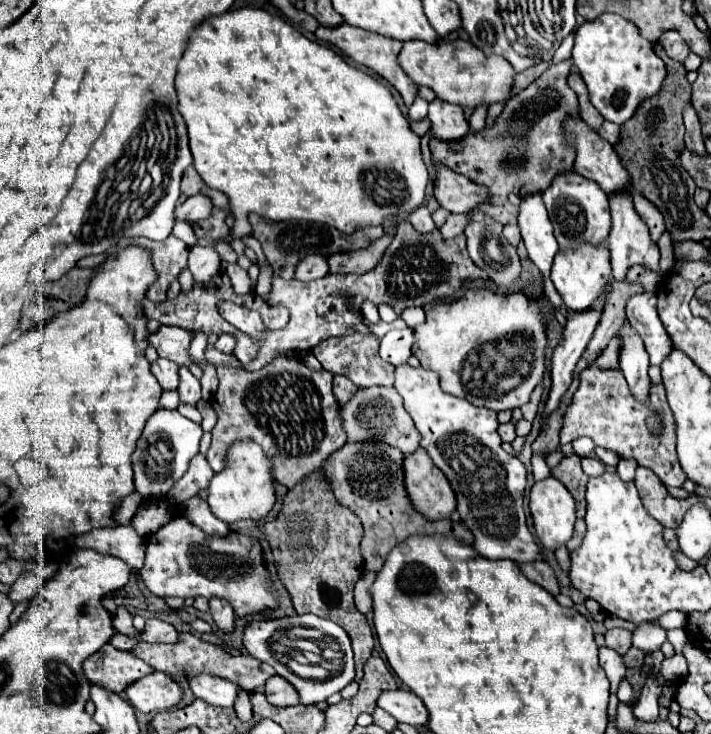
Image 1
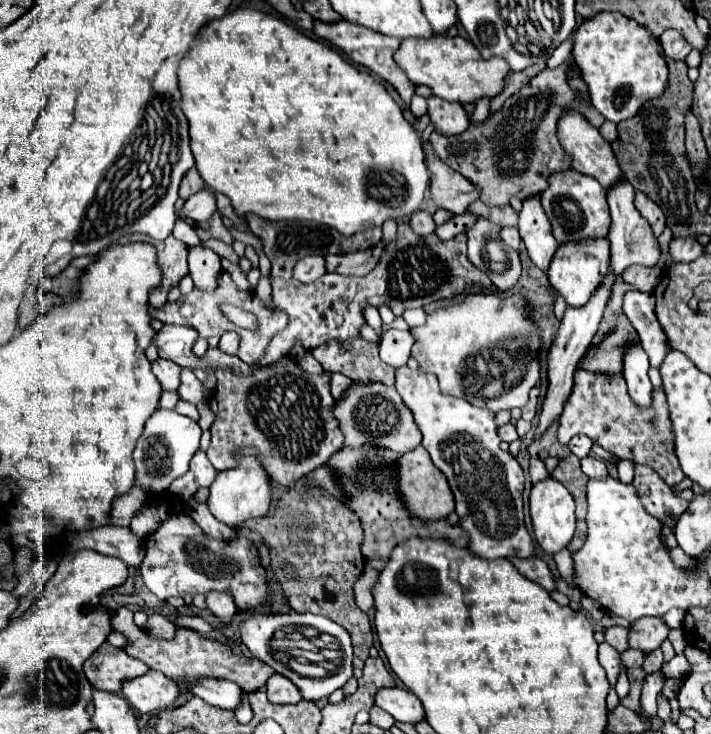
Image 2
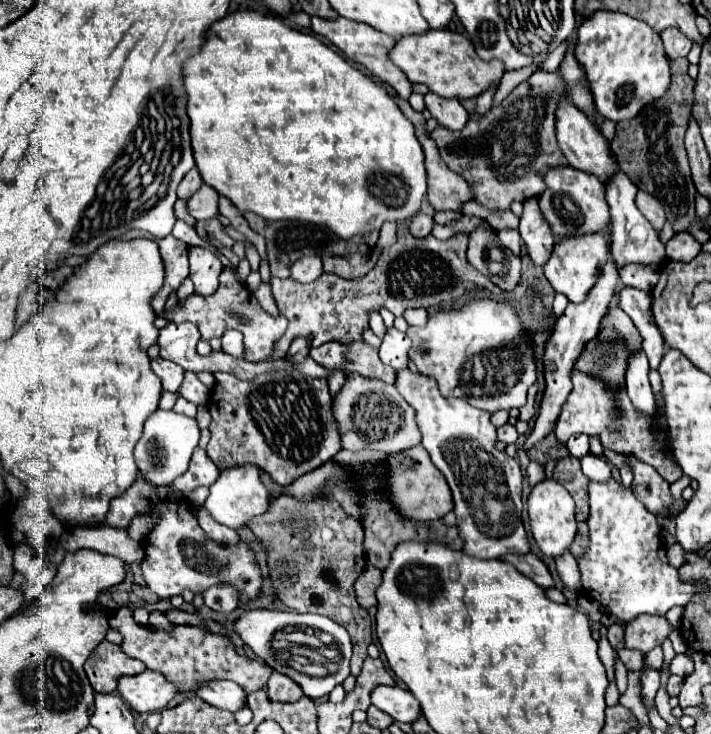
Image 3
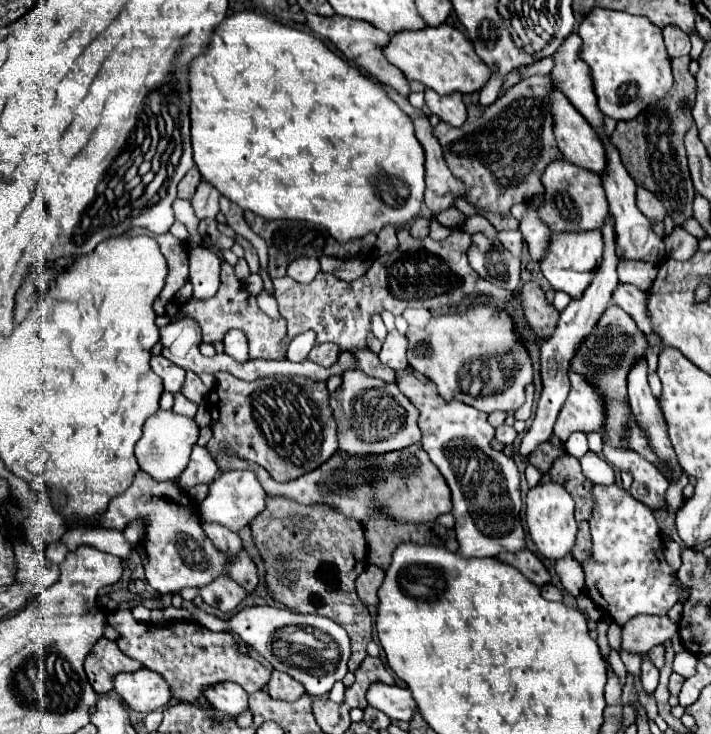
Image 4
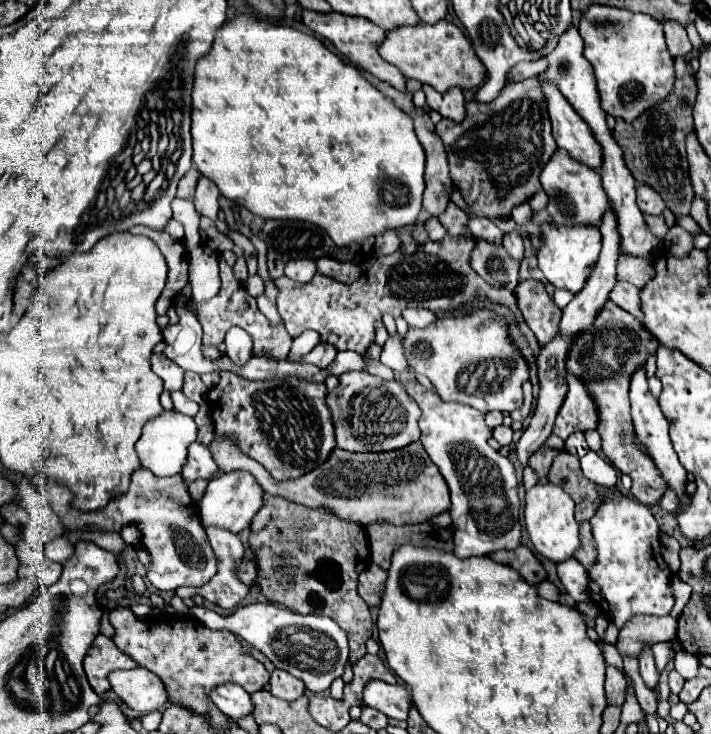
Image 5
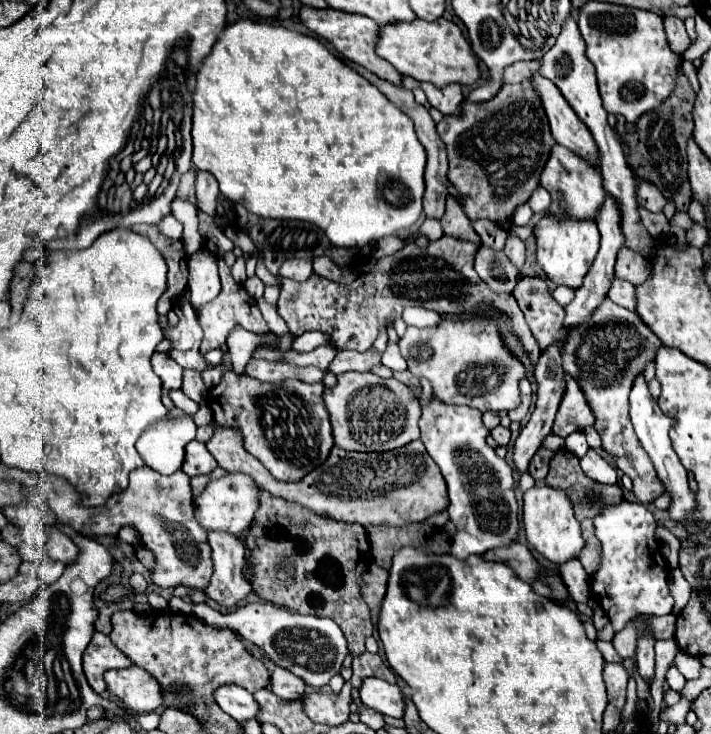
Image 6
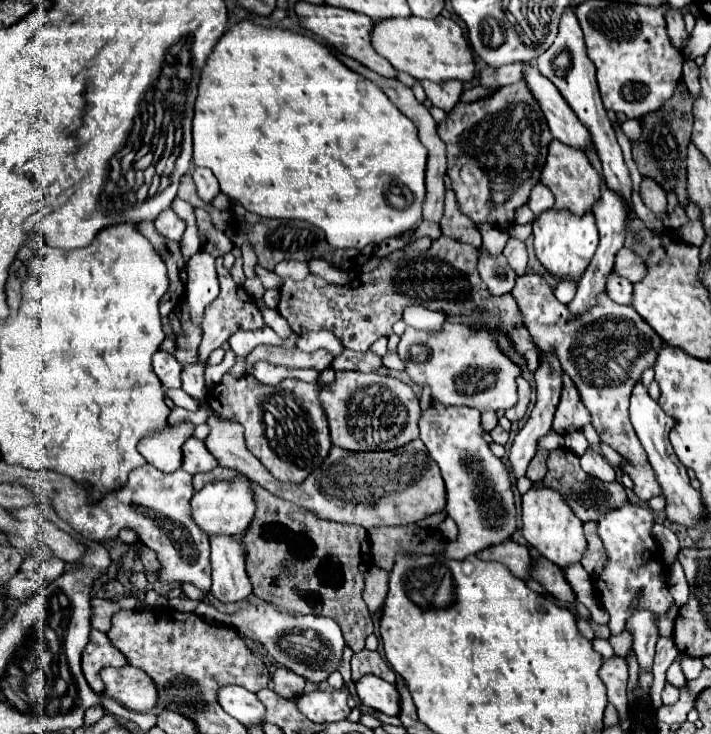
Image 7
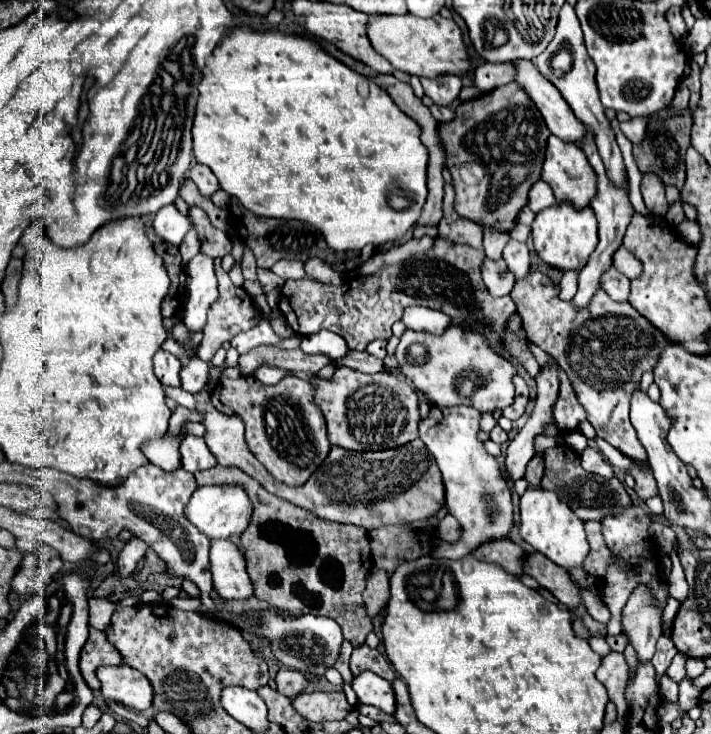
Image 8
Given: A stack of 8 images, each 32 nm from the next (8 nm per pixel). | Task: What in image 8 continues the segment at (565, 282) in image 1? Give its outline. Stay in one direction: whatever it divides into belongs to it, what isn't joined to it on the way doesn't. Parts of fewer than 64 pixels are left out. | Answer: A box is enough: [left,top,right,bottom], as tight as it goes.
[532,202,598,268]

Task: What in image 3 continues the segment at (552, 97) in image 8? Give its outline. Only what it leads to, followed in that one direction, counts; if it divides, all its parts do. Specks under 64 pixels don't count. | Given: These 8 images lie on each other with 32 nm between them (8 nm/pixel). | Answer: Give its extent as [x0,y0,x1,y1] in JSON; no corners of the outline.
[556,98,616,182]

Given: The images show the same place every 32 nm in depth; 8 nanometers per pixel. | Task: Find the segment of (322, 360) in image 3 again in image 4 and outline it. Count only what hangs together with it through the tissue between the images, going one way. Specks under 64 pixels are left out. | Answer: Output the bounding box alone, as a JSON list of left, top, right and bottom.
[308,344,394,382]

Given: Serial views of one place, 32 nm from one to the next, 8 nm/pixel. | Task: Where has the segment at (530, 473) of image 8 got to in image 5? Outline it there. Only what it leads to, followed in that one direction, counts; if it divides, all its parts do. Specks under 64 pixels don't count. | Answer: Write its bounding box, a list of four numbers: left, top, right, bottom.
[528,446,558,480]

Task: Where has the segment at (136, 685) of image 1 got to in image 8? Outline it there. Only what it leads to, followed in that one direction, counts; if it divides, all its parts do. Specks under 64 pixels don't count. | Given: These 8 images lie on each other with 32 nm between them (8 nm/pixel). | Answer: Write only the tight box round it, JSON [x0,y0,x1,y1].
[96,666,152,710]

